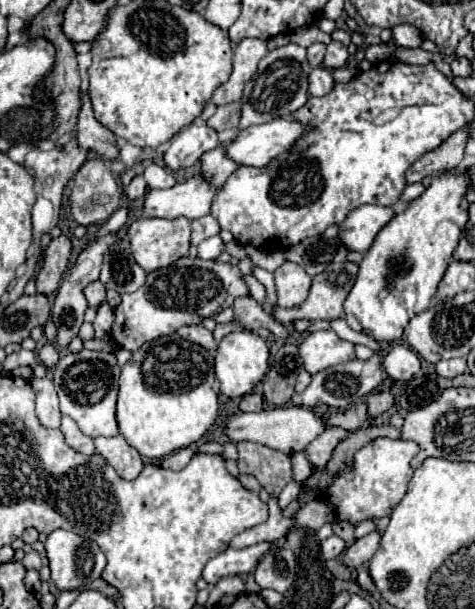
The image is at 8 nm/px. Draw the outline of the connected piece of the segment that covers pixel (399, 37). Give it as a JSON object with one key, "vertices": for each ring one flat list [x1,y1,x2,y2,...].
{"vertices":[[397,24,391,28,393,30,393,40,397,46,403,46,403,48,409,48,409,40,423,40,423,36,419,34,419,30,415,26,409,26,409,24]]}

